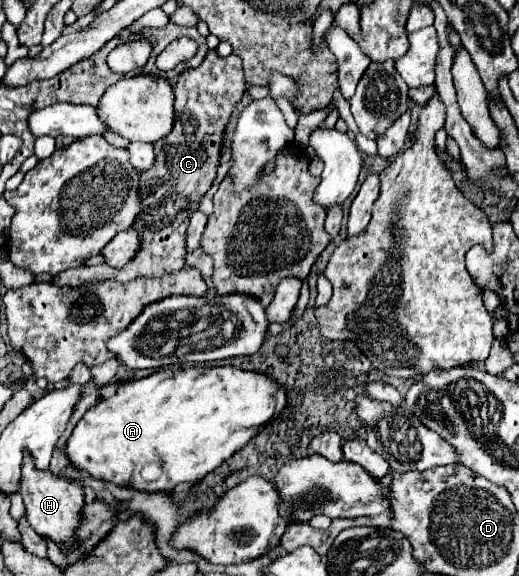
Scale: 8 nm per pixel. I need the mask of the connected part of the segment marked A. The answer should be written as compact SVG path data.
M234 366L176 368L170 378L160 382L158 372L154 372L148 378L120 384L112 398L100 398L100 402L82 416L66 442L68 460L96 480L132 486L140 492L170 492L180 482L198 482L218 468L250 442L264 424L276 418L284 406L286 392L272 378L264 378L264 374L258 372L246 372Z

